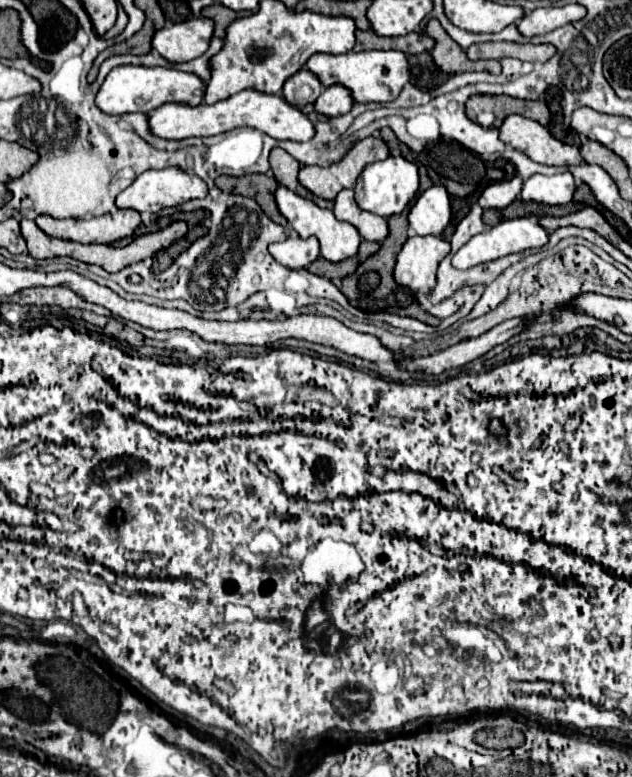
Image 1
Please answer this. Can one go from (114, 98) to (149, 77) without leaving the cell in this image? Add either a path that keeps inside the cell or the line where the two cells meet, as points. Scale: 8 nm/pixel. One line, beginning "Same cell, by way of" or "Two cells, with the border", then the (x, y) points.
Same cell, by way of (131, 86)

